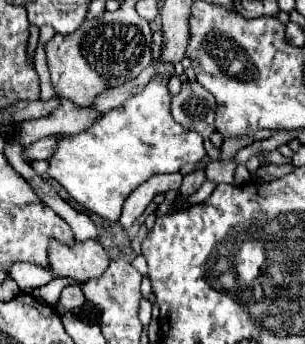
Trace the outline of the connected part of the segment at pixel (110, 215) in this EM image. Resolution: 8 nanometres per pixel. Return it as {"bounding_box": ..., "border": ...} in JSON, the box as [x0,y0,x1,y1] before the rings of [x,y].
{"bounding_box":[47,78,207,222],"border":[[[155,78],[139,94],[129,98],[125,104],[99,116],[91,124],[91,128],[87,128],[79,134],[73,134],[73,136],[59,134],[57,148],[55,148],[53,156],[47,160],[49,162],[47,176],[51,180],[59,182],[67,190],[71,200],[81,204],[85,210],[99,214],[103,220],[117,222],[121,216],[123,202],[139,184],[143,184],[145,180],[149,180],[155,174],[177,172],[183,164],[199,162],[207,154],[201,134],[177,124],[169,112],[169,104],[171,104],[171,96],[167,92],[167,78]]]}

